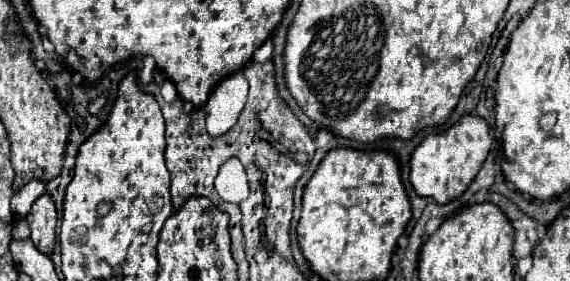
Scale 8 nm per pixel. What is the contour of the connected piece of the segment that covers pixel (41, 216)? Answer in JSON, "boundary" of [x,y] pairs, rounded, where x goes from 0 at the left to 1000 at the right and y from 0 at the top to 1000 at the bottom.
{"boundary":[[[79,683],[72,690],[58,733],[54,754],[47,769],[51,790],[51,819],[54,819],[54,854],[58,868],[79,897],[89,904],[93,868],[96,868],[96,797],[100,797],[100,747],[96,747],[96,719],[93,705]]]}

